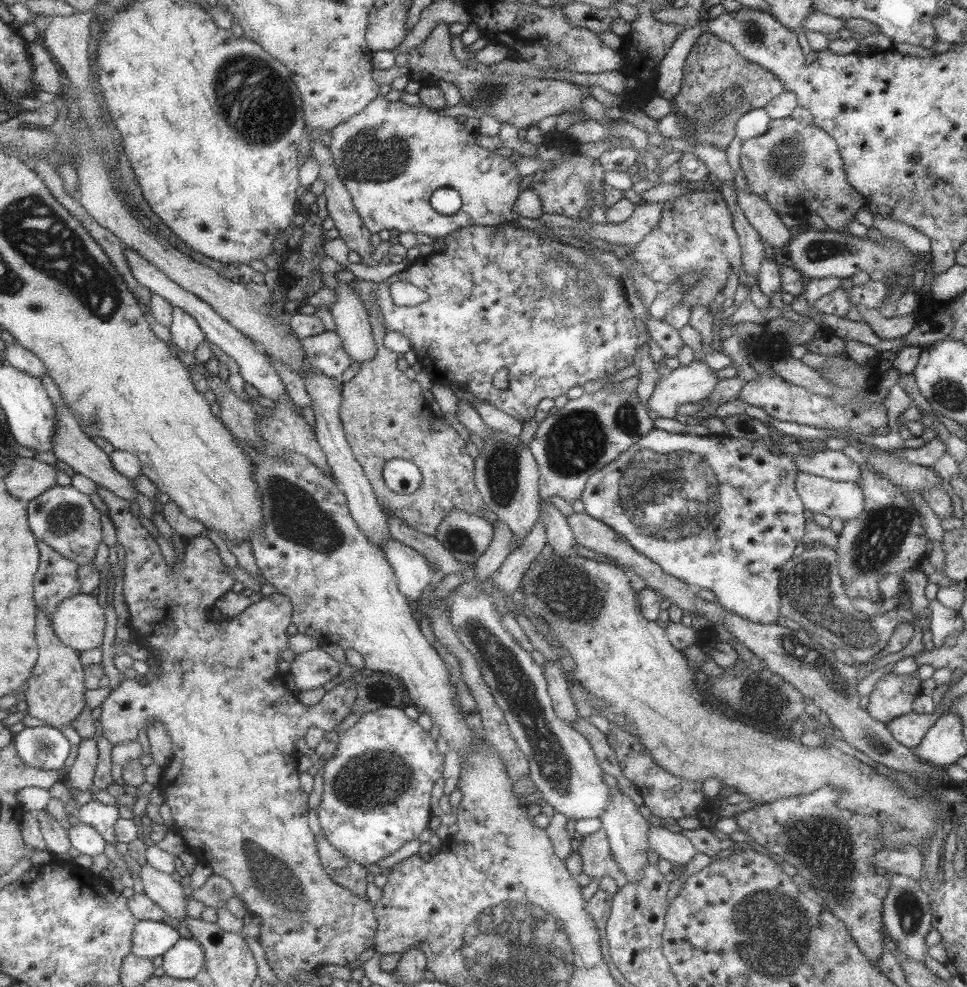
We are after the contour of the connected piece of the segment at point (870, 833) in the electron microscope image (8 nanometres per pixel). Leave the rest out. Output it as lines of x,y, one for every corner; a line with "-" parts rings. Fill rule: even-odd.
825,784
811,794
757,804
732,817
736,828
749,835
755,844
796,868
804,888
812,889
825,908
844,921
860,951
875,967
884,948
881,902
887,894
887,880
873,874
869,858
884,846
879,836
879,840
875,838
875,830
880,830
880,821
875,816
863,816
840,808
836,800
841,793
840,788

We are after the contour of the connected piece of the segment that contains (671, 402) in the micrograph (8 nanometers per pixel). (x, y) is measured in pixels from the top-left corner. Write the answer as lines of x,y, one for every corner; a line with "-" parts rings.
693,359
689,364
679,365
667,377
656,381
647,399
647,408
658,418
673,419
681,404
699,403
712,394
718,382
704,360

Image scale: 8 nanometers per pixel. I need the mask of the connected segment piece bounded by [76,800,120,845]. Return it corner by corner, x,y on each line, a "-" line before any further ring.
91,800
81,806
76,815
80,822
96,828
105,837
107,842
113,845
117,844
118,838
116,837
115,825
120,819
117,806

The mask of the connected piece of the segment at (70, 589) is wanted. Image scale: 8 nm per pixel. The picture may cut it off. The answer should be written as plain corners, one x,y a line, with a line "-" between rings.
39,541
40,567
36,576
36,605
43,613
49,614
51,621
57,615
60,604
82,593
78,570
80,564
57,552
45,541

